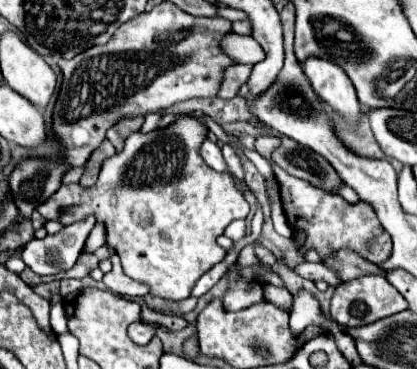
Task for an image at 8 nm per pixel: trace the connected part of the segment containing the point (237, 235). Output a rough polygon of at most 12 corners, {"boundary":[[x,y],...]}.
{"boundary":[[233,221],[225,235],[233,241],[245,237],[245,221]]}

